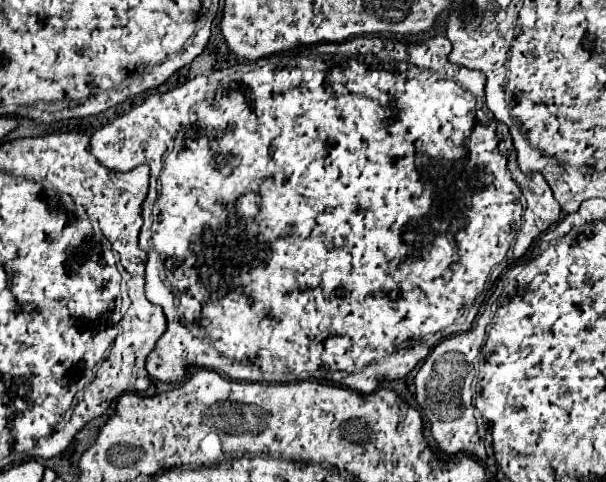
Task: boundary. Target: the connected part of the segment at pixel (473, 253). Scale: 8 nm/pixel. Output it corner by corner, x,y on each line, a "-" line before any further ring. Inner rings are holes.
436,35
436,37
430,37
430,39
424,39
424,41
416,41
416,43
404,43
404,41
396,41
396,39
380,39
380,37
370,37
366,45
360,45
360,49
332,49
332,57
328,57
328,53
314,53
312,49
302,49
306,53
278,53
278,55
270,55
270,57
262,57
254,63
238,63
234,67
226,67
226,69
218,69
210,75
202,75
202,77
196,77
196,79
190,79
186,81
184,85
168,91
168,93
162,93
162,95
150,95
142,105
132,109
128,113
128,117
120,117
120,119
114,119
109,122
108,125
104,125
100,131
96,131
92,137
90,137
90,153
100,161
100,165
104,165
106,169
116,169
116,171
130,171
138,165
148,165
150,167
150,193
148,193
148,199
144,201
142,205
142,215
144,215
144,225
142,225
142,231
140,231
140,249
148,253
148,261
146,261
146,297
150,303
156,303
164,309
164,315
168,319
168,331
162,335
162,339
158,341
156,349
150,353
148,361
146,361
146,369
152,377
164,381
164,383
176,383
176,381
184,381
188,371
190,369
198,369
198,367
206,367
216,371
223,377
229,379
240,379
240,381
276,381
276,383
290,383
290,381
298,381
300,377
306,377
306,379
316,379
320,383
328,383
328,385
342,385
342,387
352,387
360,393
370,393
374,391
380,383
384,381
366,381
368,377
368,371
374,373
374,377
382,375
386,377
386,381
392,381
394,375
398,375
398,379
402,379
406,373
410,373
414,369
414,365
418,361
422,361
430,349
444,337
448,335
454,335
454,333
460,333
458,329
448,329
448,325
464,325
464,321
468,321
468,311
470,307
474,305
476,298
486,289
489,288
488,284
494,285
495,282
488,282
488,278
491,275
492,269
502,262
506,262
506,258
509,260
508,265
519,259
526,254
526,249
530,247
532,239
546,231
550,225
554,225
558,219
560,219
560,205
556,203
554,195
552,195
552,189
548,187
548,183
544,181
542,175
536,175
536,177
528,177
524,175
520,169
508,169
508,158
515,157
516,163
517,156
515,153
513,140
510,132
504,131
504,133
498,132
498,121
492,117
492,113
486,109
484,101
476,101
476,97
472,97
472,93
484,93
484,75
478,73
478,71
470,71
470,69
464,69
460,67
460,79
456,81
456,77
448,77
444,75
444,69
446,68
449,60
452,45
446,37
442,35
-
424,155
426,159
430,157
430,175
428,177
414,177
410,173
416,173
416,159
424,161
-
336,371
348,371
350,375
328,375
328,373
336,373

